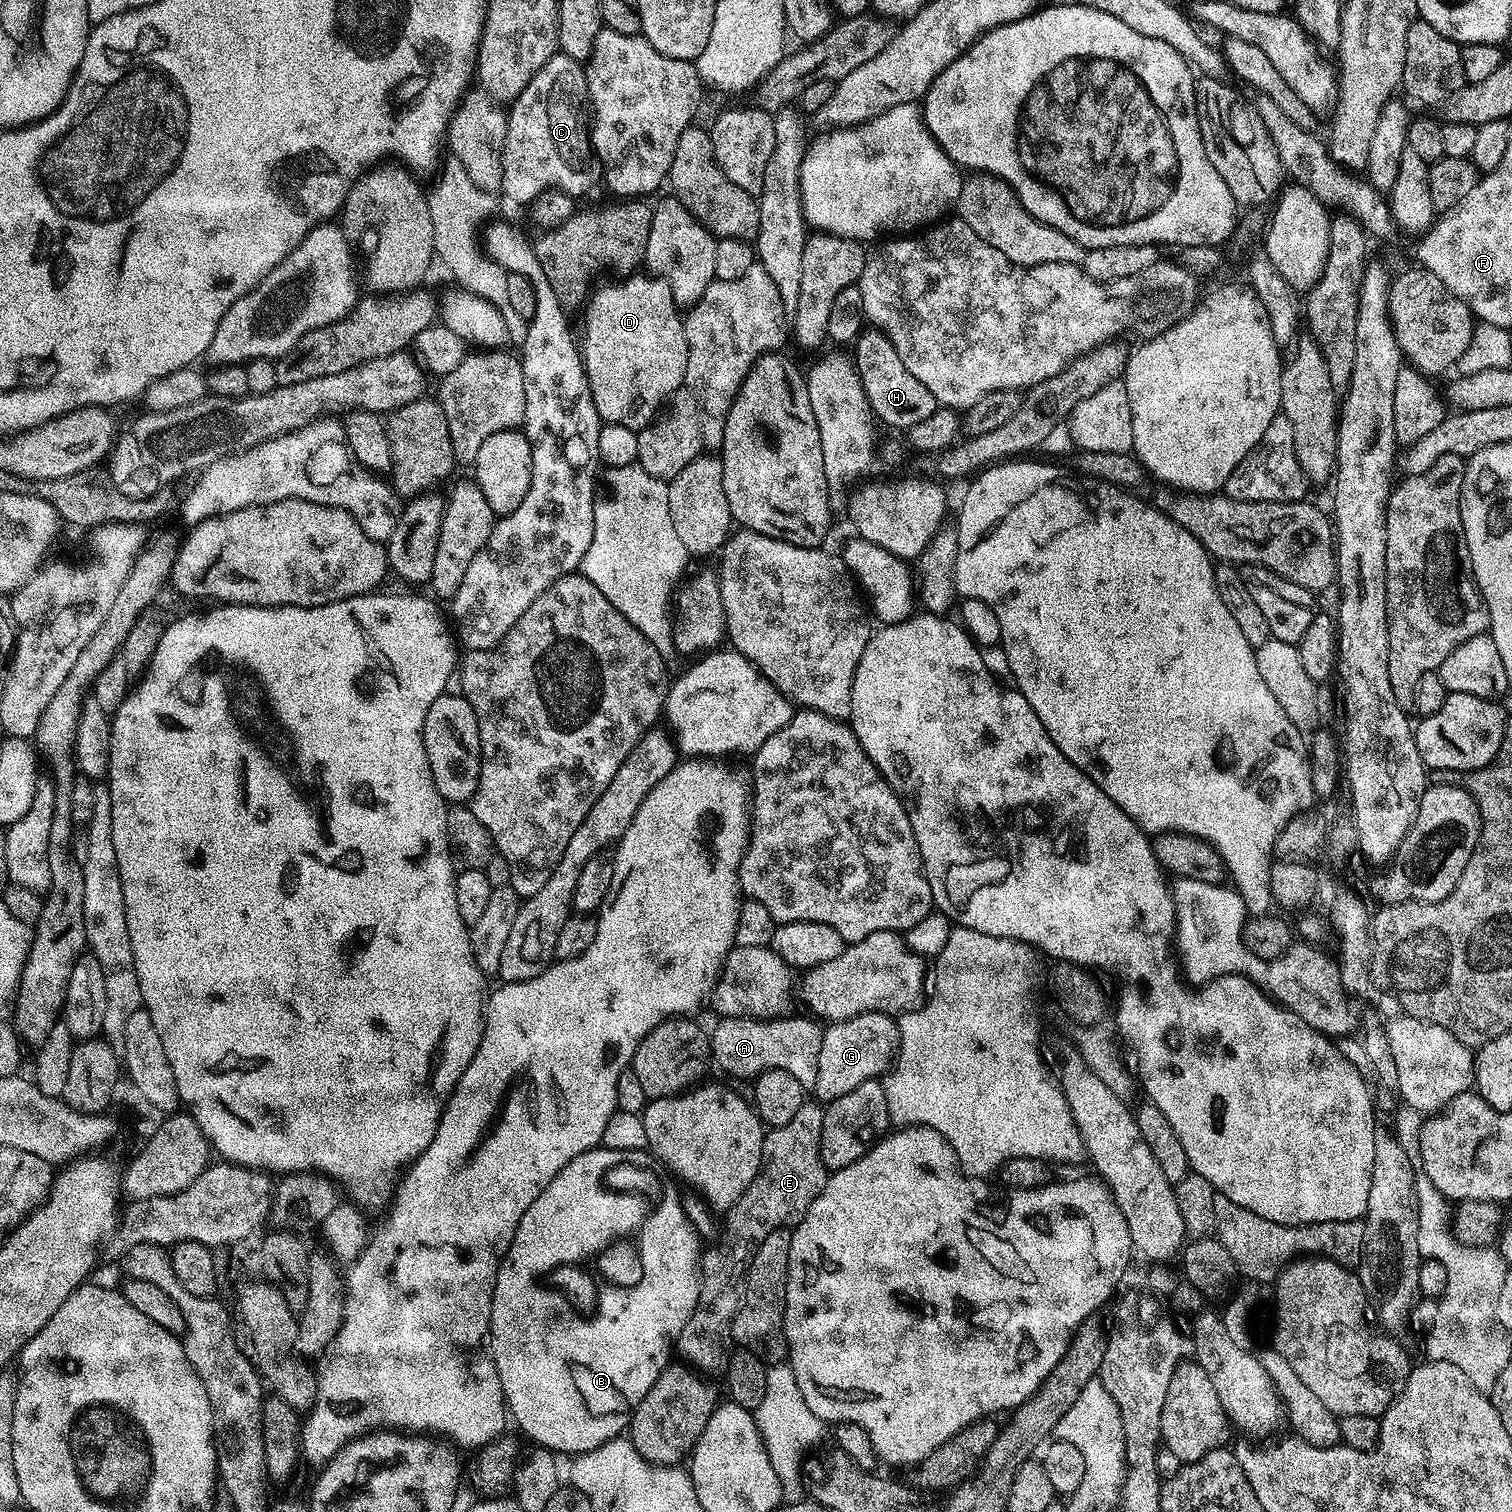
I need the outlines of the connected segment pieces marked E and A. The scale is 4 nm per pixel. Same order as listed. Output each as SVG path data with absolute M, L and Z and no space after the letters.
M805 1102L805 1104L794 1113L794 1118L790 1118L790 1122L786 1122L786 1126L778 1126L777 1128L768 1128L764 1134L762 1142L762 1162L758 1174L754 1178L754 1182L750 1182L750 1186L746 1186L746 1190L742 1194L742 1198L738 1198L738 1202L734 1202L734 1206L723 1213L722 1220L724 1225L720 1228L720 1237L717 1238L716 1244L712 1244L703 1249L700 1257L700 1293L698 1294L698 1302L694 1306L694 1314L690 1314L690 1318L686 1322L686 1326L682 1326L679 1336L674 1341L675 1351L680 1352L679 1359L685 1365L691 1366L697 1373L706 1374L704 1372L720 1372L723 1373L728 1366L729 1349L724 1349L724 1343L729 1343L730 1333L732 1330L732 1320L736 1317L736 1312L740 1309L740 1303L744 1300L744 1283L748 1277L750 1270L750 1262L754 1258L754 1254L758 1250L758 1246L762 1246L762 1242L766 1242L766 1237L774 1234L774 1230L779 1228L788 1228L794 1226L804 1217L806 1210L810 1210L810 1202L814 1202L814 1198L818 1198L818 1194L822 1194L822 1190L826 1186L830 1172L824 1167L822 1158L820 1157L820 1143L822 1142L822 1118L824 1117L825 1105L820 1102Z
M789 1015L775 1020L753 1020L744 1016L725 1016L717 1019L716 1029L710 1032L710 1056L724 1072L732 1076L755 1078L767 1068L786 1070L794 1074L806 1090L815 1089L818 1082L818 1050L822 1050L824 1028L807 1015Z

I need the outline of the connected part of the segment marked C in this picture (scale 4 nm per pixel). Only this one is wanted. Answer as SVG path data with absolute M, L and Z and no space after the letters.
M557 54L530 78L526 90L513 100L507 113L508 129L504 143L502 158L502 182L500 192L508 200L527 206L535 196L543 192L566 192L573 198L579 198L583 192L588 192L602 180L600 158L597 155L590 135L590 101L588 98L588 83L584 73L585 65L569 56Z

